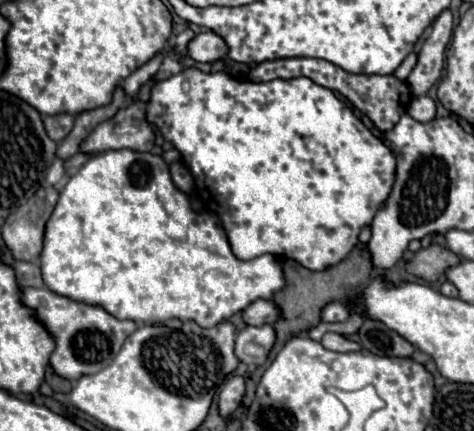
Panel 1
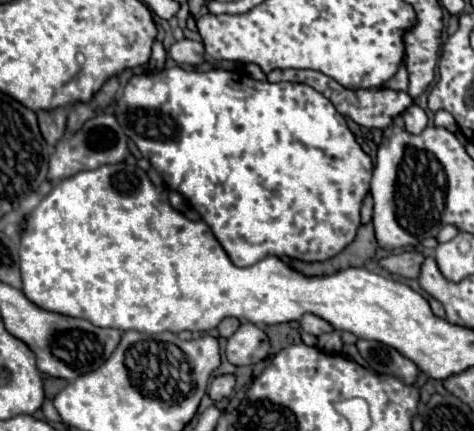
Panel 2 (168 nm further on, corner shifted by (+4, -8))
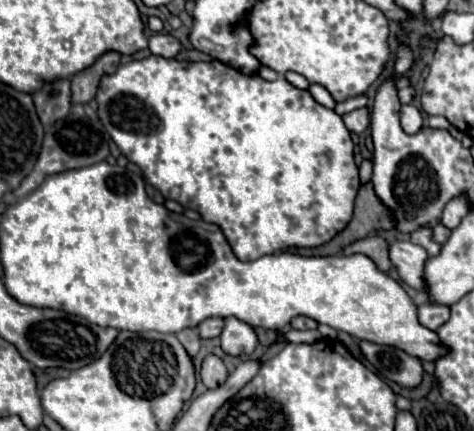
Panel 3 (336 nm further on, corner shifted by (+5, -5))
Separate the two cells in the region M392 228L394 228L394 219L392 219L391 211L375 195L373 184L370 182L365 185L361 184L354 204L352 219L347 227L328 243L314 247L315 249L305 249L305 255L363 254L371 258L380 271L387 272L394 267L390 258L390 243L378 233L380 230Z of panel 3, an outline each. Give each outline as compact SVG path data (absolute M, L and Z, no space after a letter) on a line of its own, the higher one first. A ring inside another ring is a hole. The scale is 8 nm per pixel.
M370 182L361 184L352 219L347 227L328 243L314 247L315 249L305 249L305 255L340 255L344 247L351 243L379 233L380 230L392 228L394 228L394 219L391 211L375 195L373 184Z
M378 233L344 247L342 254L363 254L363 256L371 258L380 271L387 272L394 267L390 258L390 243L387 239L380 237Z

